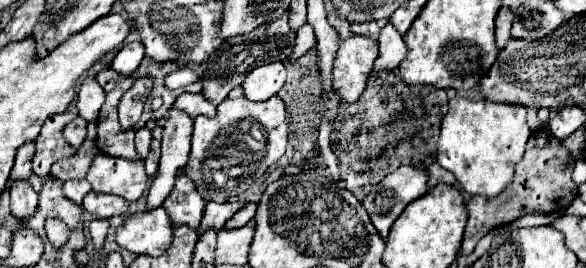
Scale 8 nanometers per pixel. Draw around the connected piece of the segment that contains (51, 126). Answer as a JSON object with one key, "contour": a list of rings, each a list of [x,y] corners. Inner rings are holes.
{"contour":[[[76,107],[60,113],[60,115],[52,115],[48,117],[48,121],[44,123],[38,139],[36,139],[36,155],[32,161],[32,171],[40,177],[50,175],[50,167],[54,161],[64,159],[64,157],[72,157],[78,151],[74,147],[70,147],[70,143],[62,137],[62,129],[66,123],[70,123],[72,119],[78,117]]]}

